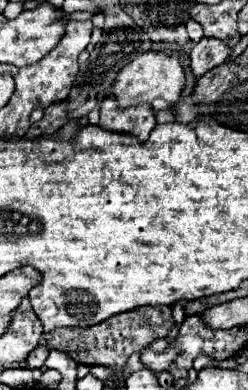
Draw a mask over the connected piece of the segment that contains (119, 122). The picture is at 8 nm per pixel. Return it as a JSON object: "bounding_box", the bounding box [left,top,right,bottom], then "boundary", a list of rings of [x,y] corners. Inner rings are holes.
{"bounding_box":[99,96,155,140],"boundary":[[[105,96],[101,100],[99,124],[113,132],[131,132],[139,140],[147,140],[149,132],[155,128],[155,112],[149,104],[139,104],[131,108],[115,106],[115,96]]]}

